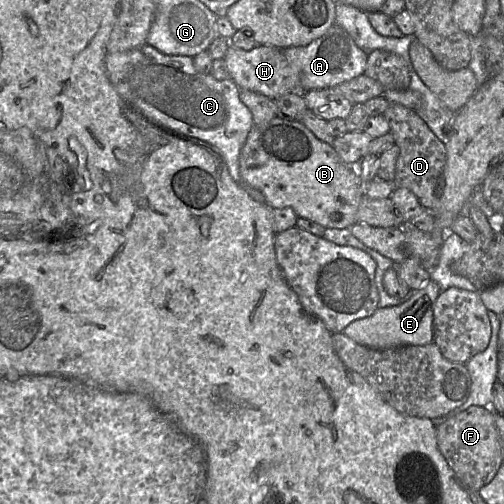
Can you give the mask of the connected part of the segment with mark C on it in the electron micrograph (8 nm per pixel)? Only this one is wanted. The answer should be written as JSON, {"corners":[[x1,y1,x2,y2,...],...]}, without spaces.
{"corners":[[149,44,107,53,107,76,118,94,152,123,172,132,199,139,214,147,223,157,231,177,241,182,239,158,247,135,253,126,250,110,239,99,240,89,231,79,217,80,210,73,198,72,190,56,163,54]]}

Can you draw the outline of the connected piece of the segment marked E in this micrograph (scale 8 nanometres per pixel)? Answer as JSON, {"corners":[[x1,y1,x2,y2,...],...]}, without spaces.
{"corners":[[429,280,402,304,377,308,372,315,351,322,342,332,356,343,376,350,429,344,433,342,433,305,440,293,439,285]]}

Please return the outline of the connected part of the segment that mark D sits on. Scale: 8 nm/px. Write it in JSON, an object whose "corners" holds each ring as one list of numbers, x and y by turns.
{"corners":[[389,103,382,115,388,121,390,133,399,148,394,186,409,189,425,209,432,211,435,207,436,188,446,163,445,145,429,129,425,121,410,108,399,103]]}

